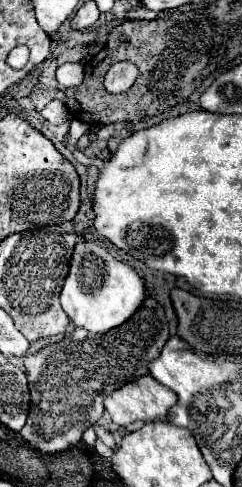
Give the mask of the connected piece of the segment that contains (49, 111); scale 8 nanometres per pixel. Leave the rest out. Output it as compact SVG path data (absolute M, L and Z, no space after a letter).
M54 100L42 110L42 116L52 124L62 124L66 122L66 106L60 100Z

